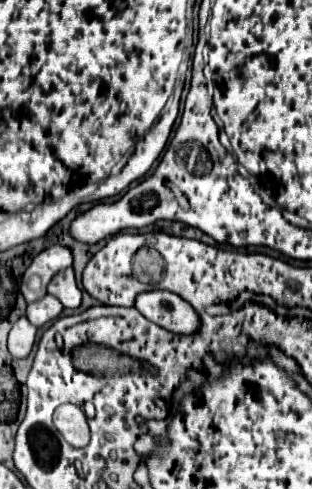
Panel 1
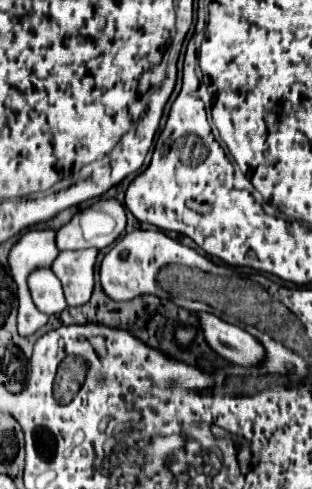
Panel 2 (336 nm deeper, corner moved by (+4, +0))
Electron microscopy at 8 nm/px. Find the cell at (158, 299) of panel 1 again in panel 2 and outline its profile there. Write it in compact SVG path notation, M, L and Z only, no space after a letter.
M196 312L196 318L200 322L206 344L222 358L242 366L254 366L264 356L260 342L256 342L256 338L252 338L240 326L228 324L208 312Z

